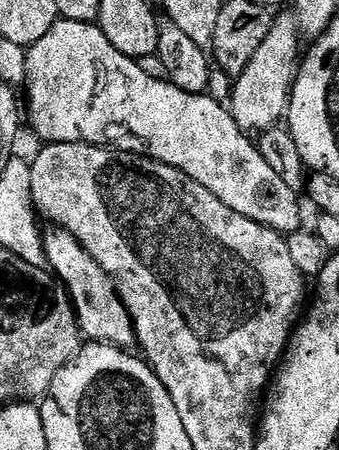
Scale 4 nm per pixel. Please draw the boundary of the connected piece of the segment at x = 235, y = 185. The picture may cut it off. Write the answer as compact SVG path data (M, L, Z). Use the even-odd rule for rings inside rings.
M58 18L51 26L51 30L47 30L47 34L43 34L43 38L39 38L39 42L30 44L25 53L25 65L27 66L27 74L25 75L25 83L23 92L29 95L29 108L27 104L27 120L33 123L33 128L37 131L37 136L41 142L50 144L100 144L118 149L123 152L136 152L138 156L149 156L153 160L159 161L172 168L177 168L183 174L187 174L195 182L199 182L199 186L203 186L206 190L211 190L211 194L215 194L215 198L219 198L219 202L223 202L223 206L231 206L231 210L235 210L235 214L243 214L243 218L251 218L260 224L266 224L269 228L275 229L282 234L288 234L298 231L302 227L301 224L301 204L298 193L293 192L290 186L279 178L279 174L275 174L275 170L271 170L271 166L267 166L267 158L263 158L260 147L256 143L253 144L248 135L241 131L241 127L235 122L233 113L220 100L214 100L208 94L187 94L187 90L179 90L179 86L170 84L168 80L156 81L150 75L145 74L140 69L138 61L127 58L123 54L119 54L119 50L115 50L115 46L111 46L111 42L107 42L107 38L103 34L103 30L96 23L75 22Z

